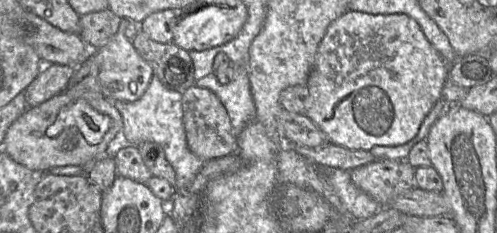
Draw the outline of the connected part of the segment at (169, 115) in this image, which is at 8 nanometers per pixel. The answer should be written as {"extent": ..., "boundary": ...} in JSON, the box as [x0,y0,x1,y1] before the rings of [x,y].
{"extent":[110,75,205,191],"boundary":[[[153,75],[143,96],[134,102],[110,100],[123,119],[123,136],[130,145],[149,141],[159,144],[176,173],[175,191],[184,190],[195,178],[205,161],[188,148],[183,124],[182,93],[164,87]]]}

